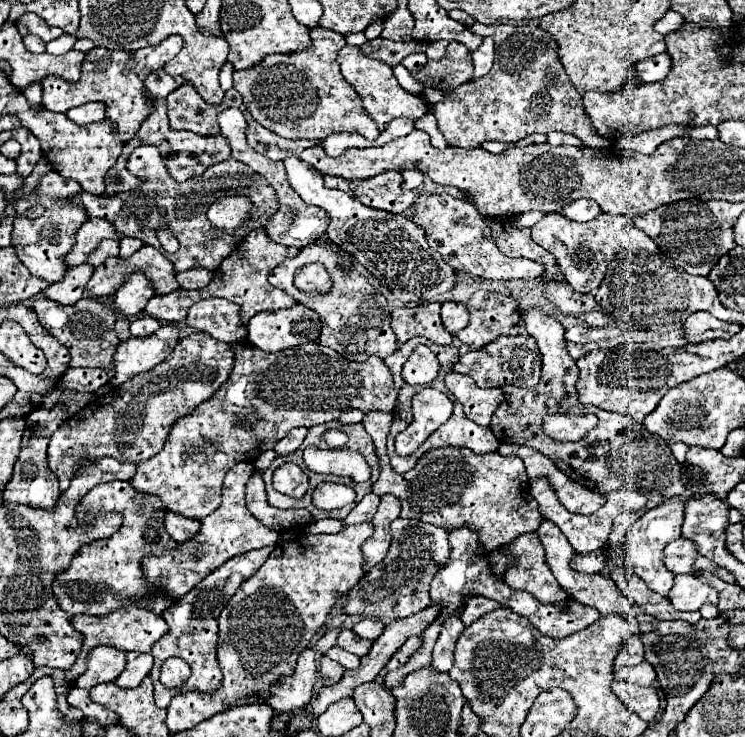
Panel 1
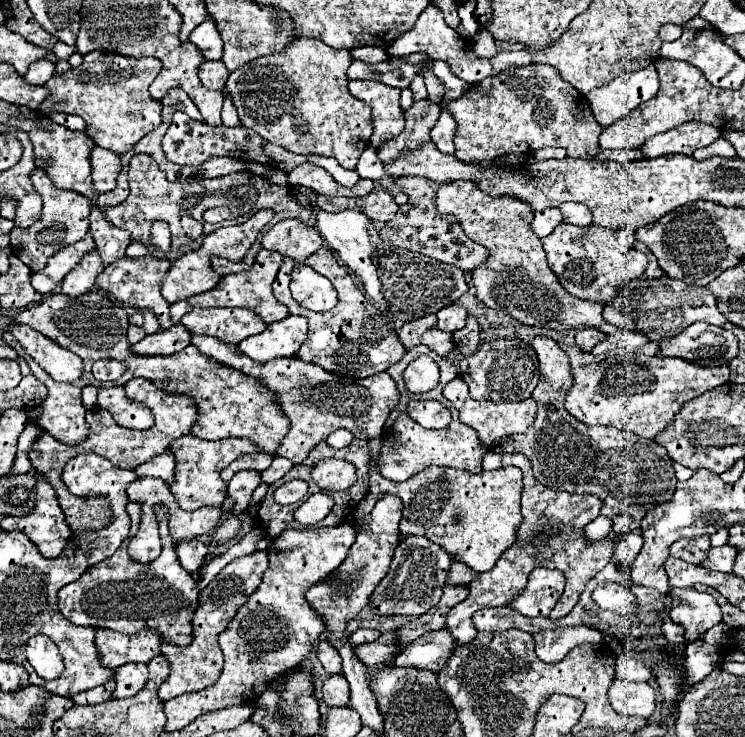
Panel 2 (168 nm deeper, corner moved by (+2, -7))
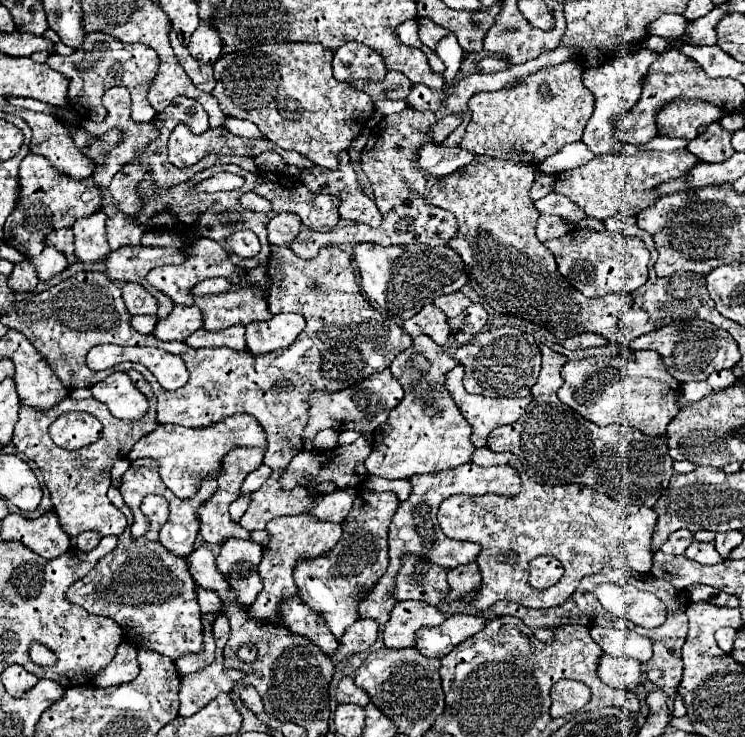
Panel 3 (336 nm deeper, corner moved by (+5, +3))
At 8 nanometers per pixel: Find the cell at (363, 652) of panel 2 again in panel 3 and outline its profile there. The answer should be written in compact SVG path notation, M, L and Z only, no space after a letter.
M405 600L405 602L397 602L391 610L391 618L389 622L385 624L383 632L381 632L381 638L383 638L383 646L385 648L409 648L413 646L415 642L415 632L423 626L439 626L445 616L449 614L443 614L439 612L439 608L431 606L431 604L425 604L425 602L417 602L417 600Z

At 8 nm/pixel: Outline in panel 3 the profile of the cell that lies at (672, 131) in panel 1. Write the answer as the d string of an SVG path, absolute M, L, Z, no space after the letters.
M671 102L657 114L659 136L693 140L699 136L699 128L723 118L721 110L709 102Z

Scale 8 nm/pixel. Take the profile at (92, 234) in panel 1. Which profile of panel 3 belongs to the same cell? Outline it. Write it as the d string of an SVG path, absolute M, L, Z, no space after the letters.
M47 246L41 254L37 254L35 258L27 258L27 260L33 264L39 280L43 280L43 282L51 280L53 276L57 276L59 272L63 272L67 268L65 254L59 252L55 246Z

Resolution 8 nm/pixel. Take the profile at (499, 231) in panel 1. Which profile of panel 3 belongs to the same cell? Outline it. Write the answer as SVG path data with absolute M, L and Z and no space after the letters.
M481 158L481 162L473 162L473 166L465 166L465 170L457 170L449 176L439 178L429 188L425 202L451 210L459 222L459 234L449 246L463 258L465 270L469 276L471 288L485 298L485 302L501 314L513 314L533 324L547 328L557 338L565 340L581 332L595 332L605 336L609 342L615 342L615 334L619 328L619 318L633 304L631 294L609 294L603 298L587 298L579 290L575 290L555 266L553 254L539 242L535 236L535 204L529 196L529 190L535 180L535 168L525 162L515 160L499 160L499 158Z

